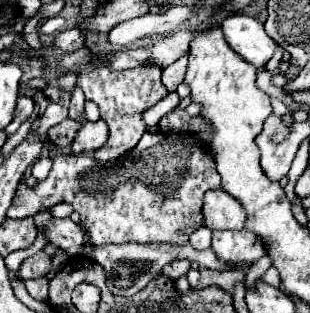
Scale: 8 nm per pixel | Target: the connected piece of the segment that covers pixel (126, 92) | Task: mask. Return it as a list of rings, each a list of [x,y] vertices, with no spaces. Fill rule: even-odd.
[[[142,65],[126,71],[110,71],[110,69],[98,69],[98,71],[86,71],[78,79],[78,87],[82,87],[86,99],[94,101],[100,109],[102,119],[110,127],[110,139],[106,141],[104,147],[94,151],[96,161],[112,161],[118,159],[120,155],[128,153],[136,143],[140,141],[140,135],[144,135],[146,125],[140,121],[140,113],[146,111],[148,107],[156,105],[160,99],[168,95],[160,81],[162,69],[156,65]]]

